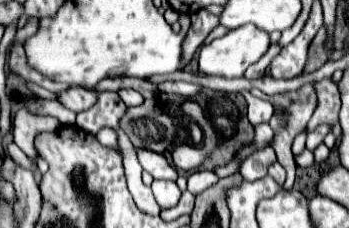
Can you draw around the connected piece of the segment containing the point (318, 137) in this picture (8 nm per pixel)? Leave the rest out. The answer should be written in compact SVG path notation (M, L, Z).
M320 125L320 127L316 127L312 133L308 133L306 149L314 151L314 149L324 141L324 137L326 137L326 133L328 133L328 131L330 131L330 127L328 127L328 125Z

